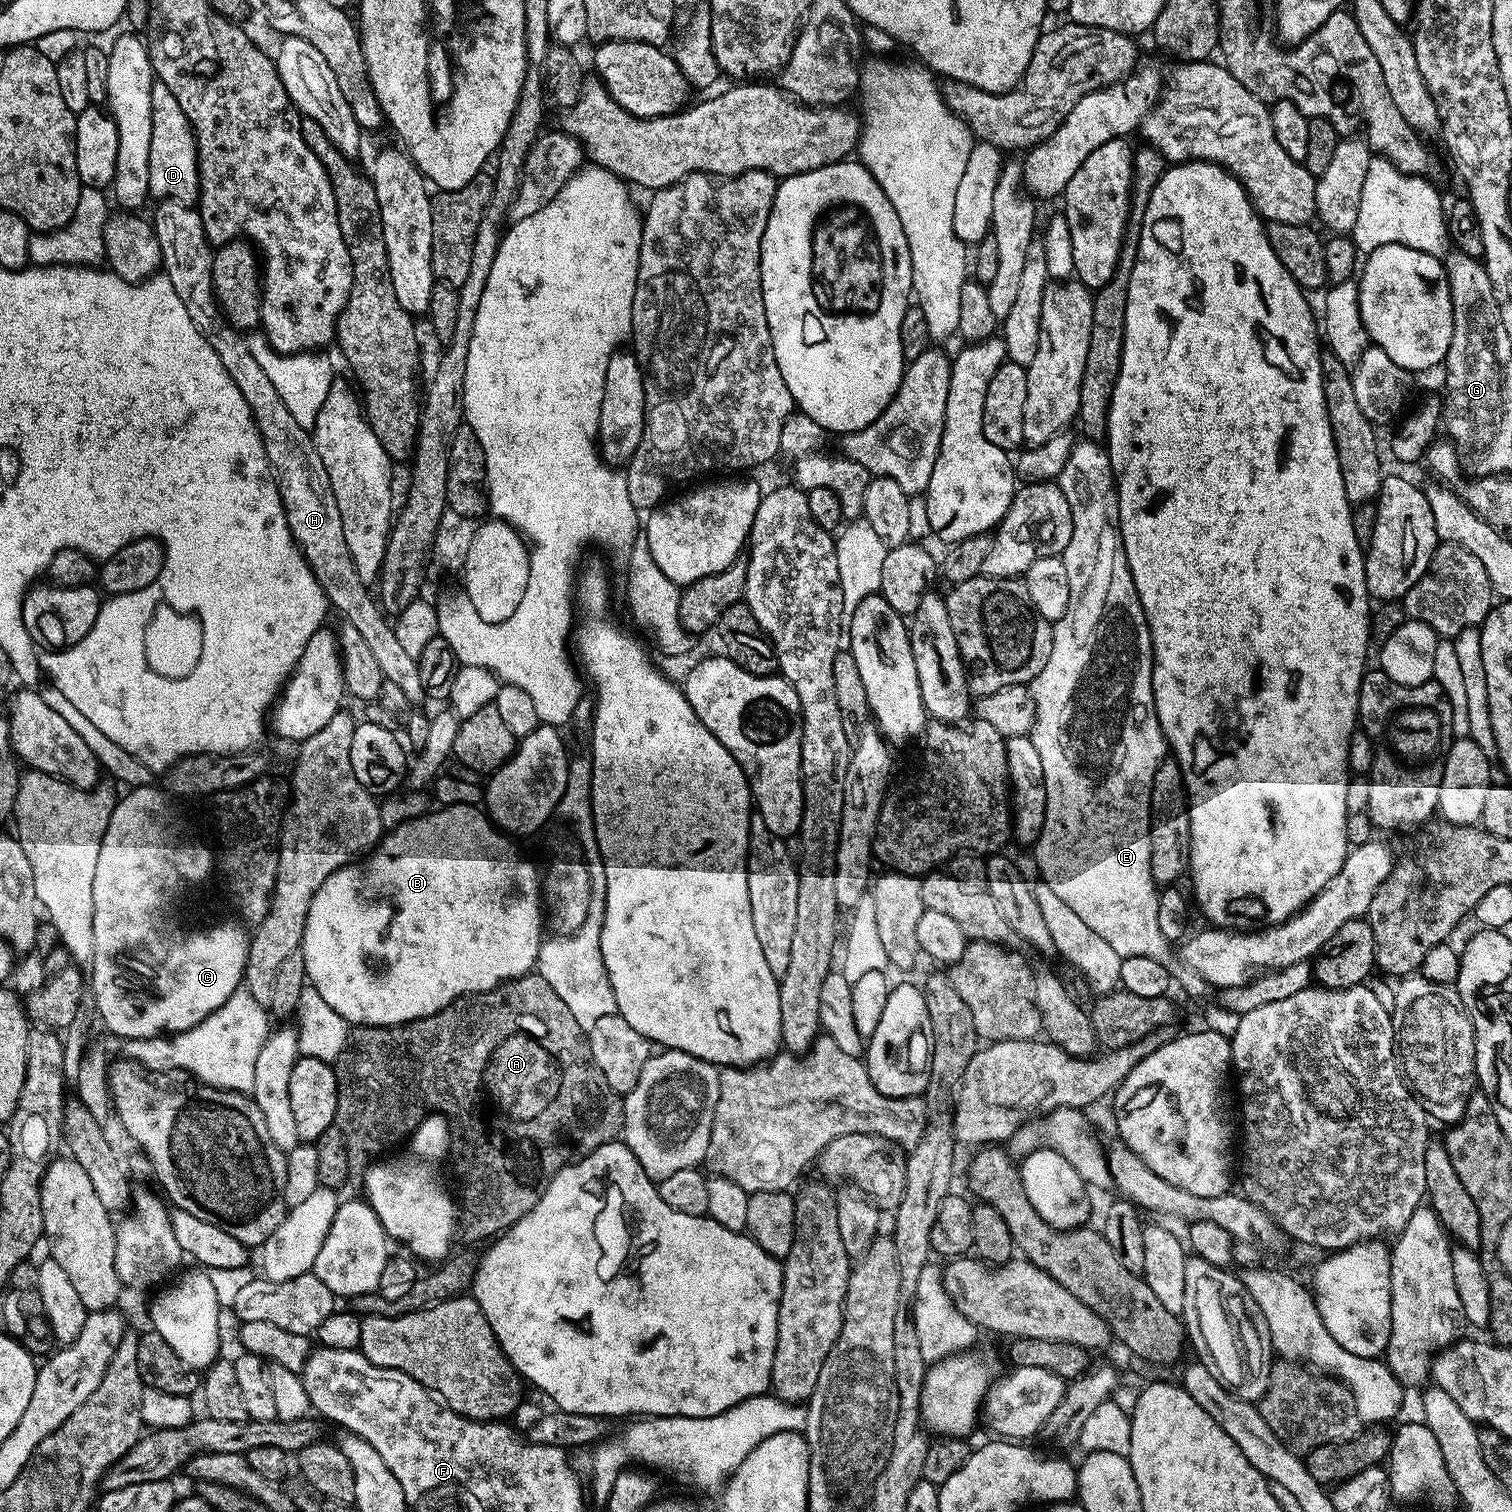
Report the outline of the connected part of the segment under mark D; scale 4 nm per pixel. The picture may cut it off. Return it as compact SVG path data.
M159 82L153 83L150 94L150 182L148 191L157 201L179 200L192 202L200 195L200 175L196 161L196 139L192 133L186 114L182 114L182 106L178 106L178 98L166 90Z

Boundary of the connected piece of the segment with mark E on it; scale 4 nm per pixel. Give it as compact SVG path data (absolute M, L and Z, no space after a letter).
M1087 438L1073 443L1072 453L1070 458L1066 458L1066 466L1062 466L1062 474L1058 477L1058 483L1062 494L1068 497L1070 502L1070 514L1072 515L1072 521L1074 522L1074 530L1070 534L1070 542L1066 546L1066 550L1063 552L1064 564L1068 568L1068 577L1070 578L1070 606L1068 607L1068 615L1062 620L1055 621L1052 630L1052 650L1050 652L1050 658L1046 658L1046 666L1043 672L1039 672L1036 678L1032 680L1031 687L1034 689L1034 706L1036 707L1036 717L1034 718L1034 739L1038 746L1038 759L1042 762L1042 775L1046 778L1046 810L1044 811L1044 825L1040 831L1040 836L1037 838L1034 851L1036 851L1036 864L1040 867L1039 874L1042 880L1049 884L1050 888L1054 890L1055 894L1058 894L1059 898L1062 898L1063 902L1066 902L1070 909L1074 910L1078 914L1079 918L1082 918L1086 925L1090 926L1103 939L1103 941L1110 944L1111 949L1122 957L1126 956L1141 956L1142 958L1154 958L1158 961L1163 961L1164 948L1166 948L1166 941L1162 938L1162 930L1158 930L1158 898L1160 892L1158 891L1158 885L1154 882L1154 878L1150 874L1150 838L1148 832L1152 828L1152 803L1150 802L1150 786L1154 782L1154 770L1158 770L1158 766L1166 758L1166 741L1162 730L1160 729L1160 723L1158 722L1158 714L1156 713L1156 707L1152 705L1154 702L1154 694L1152 693L1152 631L1148 628L1148 623L1144 617L1144 611L1140 605L1140 599L1138 594L1134 590L1134 578L1130 574L1130 566L1126 562L1126 554L1124 553L1124 543L1120 537L1120 511L1118 510L1118 498L1116 497L1116 477L1112 475L1112 463L1108 457L1107 451L1099 443L1093 442Z

